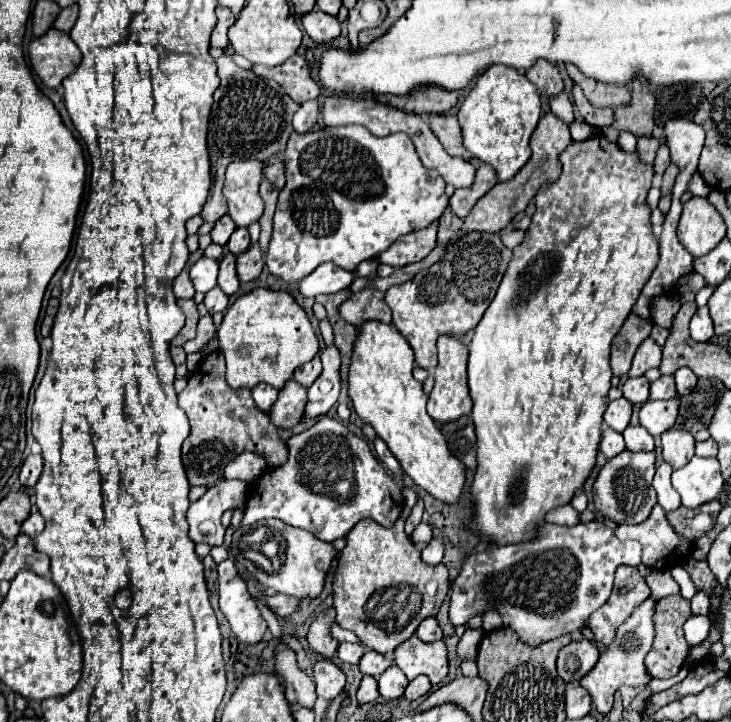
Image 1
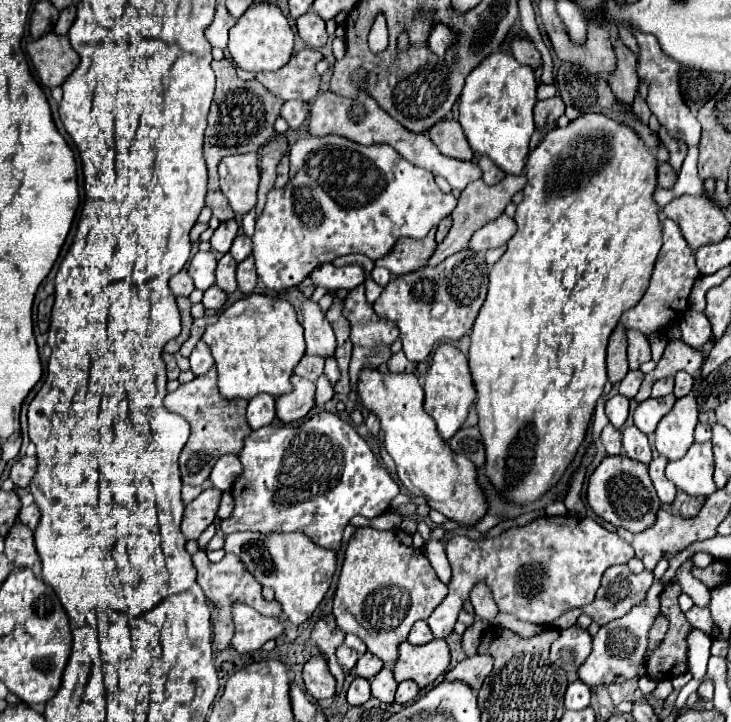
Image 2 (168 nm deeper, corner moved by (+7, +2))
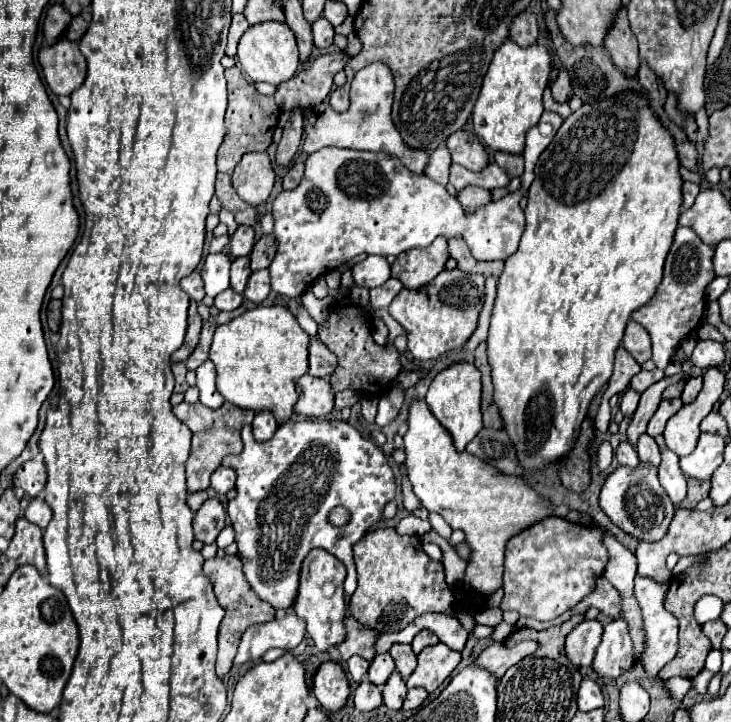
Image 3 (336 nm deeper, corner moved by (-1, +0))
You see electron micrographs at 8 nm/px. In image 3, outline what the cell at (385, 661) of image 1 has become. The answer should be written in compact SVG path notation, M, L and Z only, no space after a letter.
M378 654L372 662L370 662L370 670L368 670L368 678L372 684L382 686L386 684L386 680L390 678L390 674L394 672L394 660L390 654Z

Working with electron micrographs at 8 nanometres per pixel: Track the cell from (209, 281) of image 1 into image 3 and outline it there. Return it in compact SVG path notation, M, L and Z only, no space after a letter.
M224 252L206 256L204 268L202 268L202 280L208 296L218 296L226 288L230 288L230 264L232 264L232 258Z

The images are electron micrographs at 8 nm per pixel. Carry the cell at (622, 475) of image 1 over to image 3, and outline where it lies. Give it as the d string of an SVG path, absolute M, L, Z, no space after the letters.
M640 464L638 468L618 466L602 486L600 508L618 528L642 542L660 540L668 532L674 516L674 504L658 482L658 468L648 464Z

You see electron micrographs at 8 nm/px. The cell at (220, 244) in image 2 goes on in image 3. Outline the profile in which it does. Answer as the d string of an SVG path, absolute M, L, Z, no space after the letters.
M238 226L236 234L230 238L230 254L232 256L250 256L254 246L254 230L250 226Z

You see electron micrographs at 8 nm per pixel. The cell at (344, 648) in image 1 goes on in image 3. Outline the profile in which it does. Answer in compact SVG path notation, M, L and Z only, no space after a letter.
M352 656L348 660L348 672L350 672L352 680L356 680L356 682L360 682L364 678L364 674L368 672L368 668L370 668L370 662L364 660L364 658L360 658L360 656Z

